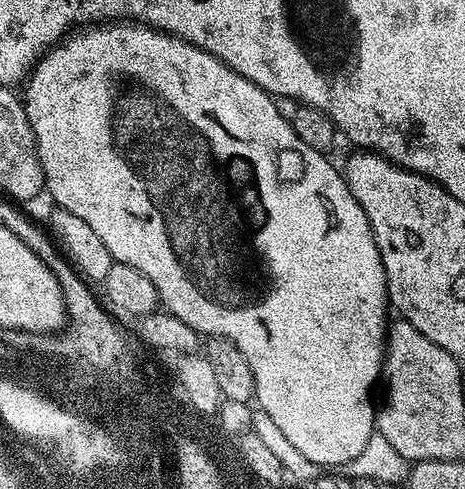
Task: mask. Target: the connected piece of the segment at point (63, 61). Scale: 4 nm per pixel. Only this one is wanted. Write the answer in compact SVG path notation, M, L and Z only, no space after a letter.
M116 20L111 24L92 24L87 28L80 28L69 33L67 37L51 47L44 57L36 63L32 73L26 79L24 88L24 94L22 90L22 101L26 116L30 120L30 128L34 132L36 159L40 161L40 167L44 173L46 194L49 194L56 201L55 205L66 212L74 212L74 216L82 216L82 220L86 220L86 224L90 224L90 228L94 228L94 233L102 239L102 244L106 244L106 248L110 248L115 261L132 265L138 272L148 276L151 284L154 284L154 288L157 289L159 301L167 313L172 314L178 320L182 320L182 324L190 324L190 328L194 328L196 333L201 336L225 338L236 345L238 352L242 352L242 356L246 356L246 364L250 364L250 372L254 372L255 401L260 402L259 409L266 416L270 416L270 420L274 420L274 424L278 424L278 429L286 435L286 440L290 440L290 444L294 444L294 448L298 448L298 452L302 452L302 456L306 456L306 460L316 463L321 468L347 467L348 462L354 460L354 456L358 456L358 452L362 452L366 440L370 440L370 436L374 433L372 385L378 382L382 374L384 347L390 325L390 317L388 318L390 303L385 272L378 256L378 248L374 244L374 232L370 228L370 220L366 220L366 212L362 208L362 204L358 204L358 200L354 200L348 183L344 180L343 173L337 167L335 170L327 162L329 159L325 155L314 152L314 148L310 148L307 144L302 144L302 140L298 140L291 122L287 122L282 116L278 116L273 95L266 93L262 88L258 88L258 84L246 80L246 76L234 72L234 68L230 68L221 58L215 58L210 52L176 37L175 34L156 30L152 26L145 26L135 20Z

